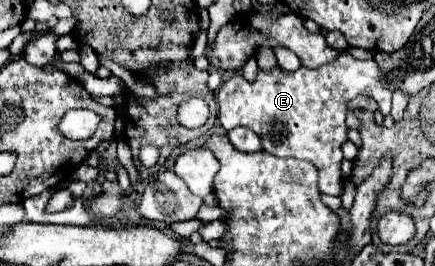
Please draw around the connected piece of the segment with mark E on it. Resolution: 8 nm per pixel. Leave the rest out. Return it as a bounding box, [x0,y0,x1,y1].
[217,53,391,195]

